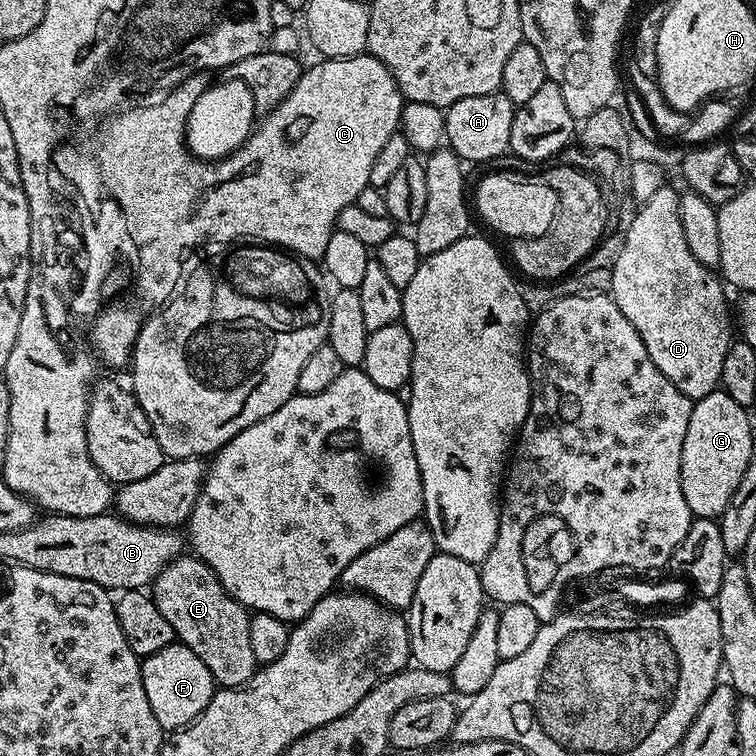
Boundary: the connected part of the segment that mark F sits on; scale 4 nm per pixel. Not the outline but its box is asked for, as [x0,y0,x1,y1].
[140,642,218,730]

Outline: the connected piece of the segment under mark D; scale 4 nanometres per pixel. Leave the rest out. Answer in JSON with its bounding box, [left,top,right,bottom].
[611,186,734,402]

